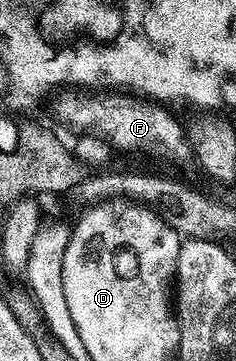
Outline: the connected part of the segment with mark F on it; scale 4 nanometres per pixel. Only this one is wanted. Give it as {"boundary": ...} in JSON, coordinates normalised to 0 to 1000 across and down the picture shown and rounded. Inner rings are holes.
{"boundary":[[[280,252],[246,280],[254,332],[335,371],[403,368],[462,396],[470,416],[606,424],[703,457],[788,457],[826,443],[822,407],[792,360],[733,324],[699,288],[589,274],[517,252]]]}

